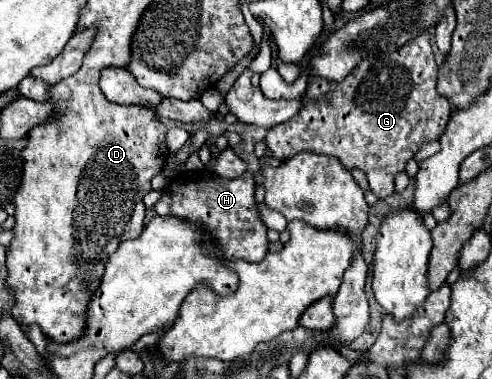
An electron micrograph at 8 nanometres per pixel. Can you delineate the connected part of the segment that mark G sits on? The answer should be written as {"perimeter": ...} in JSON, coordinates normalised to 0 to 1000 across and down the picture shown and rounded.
{"perimeter":[[[856,87],[852,103],[839,103],[799,145],[742,156],[689,219],[665,219],[661,208],[628,208],[628,230],[616,251],[616,282],[593,314],[567,325],[547,340],[539,372],[555,414],[563,420],[591,420],[608,398],[632,398],[652,409],[677,409],[689,430],[713,451],[734,446],[742,451],[754,504],[783,525],[799,499],[799,472],[807,456],[823,451],[831,420],[839,420],[852,377],[868,367],[888,367],[909,330],[917,303],[917,272],[888,245],[888,166],[880,156],[872,92]]]}

